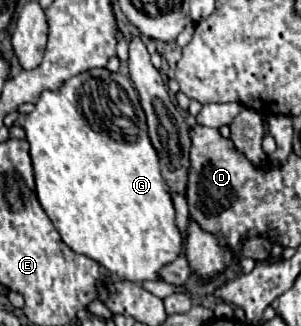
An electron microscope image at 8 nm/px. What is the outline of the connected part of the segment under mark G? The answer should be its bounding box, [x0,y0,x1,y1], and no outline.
[24,68,182,282]

